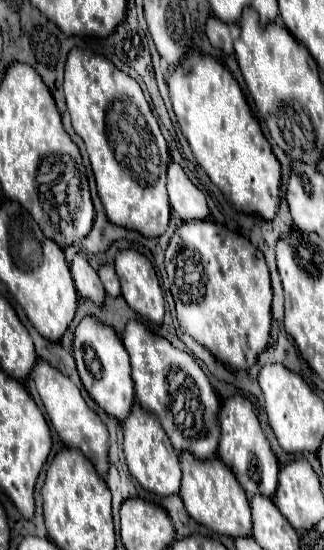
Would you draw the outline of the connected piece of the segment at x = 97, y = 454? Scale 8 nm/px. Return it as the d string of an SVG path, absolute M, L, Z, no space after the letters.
M37 362L35 370L33 370L33 378L37 384L37 392L41 396L41 402L45 406L45 412L47 412L53 428L57 430L59 438L63 440L63 444L69 448L81 450L83 456L95 466L97 474L105 478L109 472L109 432L107 432L105 424L101 422L101 418L87 406L79 388L51 364Z

